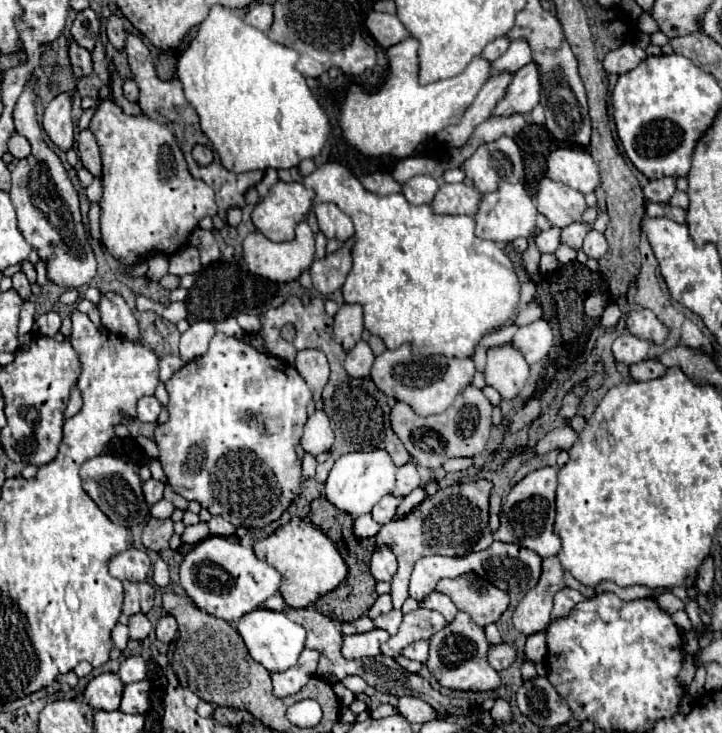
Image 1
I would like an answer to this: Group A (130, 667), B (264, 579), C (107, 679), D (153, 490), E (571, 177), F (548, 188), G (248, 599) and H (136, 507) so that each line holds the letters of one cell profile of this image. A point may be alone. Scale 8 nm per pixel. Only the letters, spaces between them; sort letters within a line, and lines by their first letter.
A
B G
C
D
E
F
H

